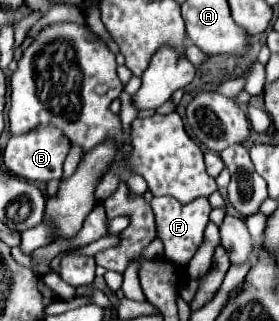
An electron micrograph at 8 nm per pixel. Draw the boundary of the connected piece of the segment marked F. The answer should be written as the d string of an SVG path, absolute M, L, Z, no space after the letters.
M161 196L151 200L151 208L155 214L155 224L157 224L157 238L165 246L165 256L167 260L187 266L197 248L203 242L203 230L209 224L209 214L211 214L211 204L207 198L197 198L189 204L181 204L179 200L171 196Z

